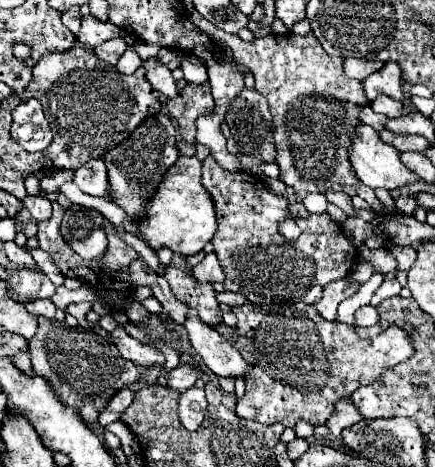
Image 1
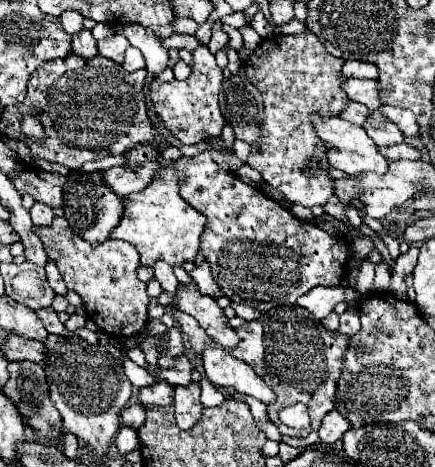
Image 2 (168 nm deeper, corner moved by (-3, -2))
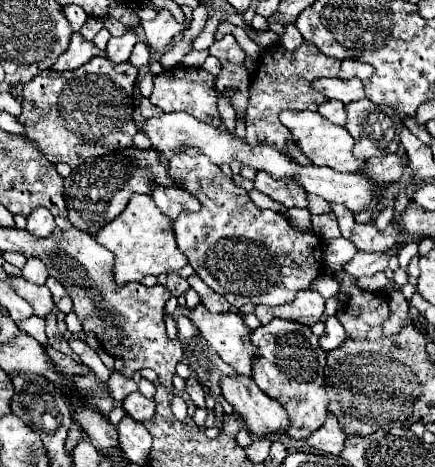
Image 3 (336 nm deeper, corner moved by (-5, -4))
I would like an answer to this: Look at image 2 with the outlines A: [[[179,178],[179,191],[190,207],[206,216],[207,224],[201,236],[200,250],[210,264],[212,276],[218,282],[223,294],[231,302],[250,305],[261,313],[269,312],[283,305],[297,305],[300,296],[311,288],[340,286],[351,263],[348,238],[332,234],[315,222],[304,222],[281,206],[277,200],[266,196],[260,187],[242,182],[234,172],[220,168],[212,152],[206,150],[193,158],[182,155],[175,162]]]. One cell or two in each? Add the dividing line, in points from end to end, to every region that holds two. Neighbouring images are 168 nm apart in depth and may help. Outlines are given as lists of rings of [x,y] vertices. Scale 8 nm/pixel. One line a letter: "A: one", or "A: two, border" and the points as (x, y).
A: one

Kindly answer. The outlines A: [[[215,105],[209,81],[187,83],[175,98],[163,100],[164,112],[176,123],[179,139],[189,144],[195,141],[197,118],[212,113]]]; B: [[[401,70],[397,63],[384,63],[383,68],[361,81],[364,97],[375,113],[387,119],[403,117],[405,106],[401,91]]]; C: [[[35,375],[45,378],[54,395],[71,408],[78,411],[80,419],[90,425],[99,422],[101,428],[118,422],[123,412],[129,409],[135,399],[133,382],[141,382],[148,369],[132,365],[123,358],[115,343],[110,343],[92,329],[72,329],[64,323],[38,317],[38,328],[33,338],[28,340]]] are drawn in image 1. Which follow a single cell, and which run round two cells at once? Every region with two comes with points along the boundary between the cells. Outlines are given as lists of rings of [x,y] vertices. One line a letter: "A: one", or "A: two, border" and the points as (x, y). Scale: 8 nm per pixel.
A: one
B: two, border (401, 101), (382, 94), (370, 103)
C: two, border (130, 387), (123, 387), (106, 404), (98, 416), (98, 420)

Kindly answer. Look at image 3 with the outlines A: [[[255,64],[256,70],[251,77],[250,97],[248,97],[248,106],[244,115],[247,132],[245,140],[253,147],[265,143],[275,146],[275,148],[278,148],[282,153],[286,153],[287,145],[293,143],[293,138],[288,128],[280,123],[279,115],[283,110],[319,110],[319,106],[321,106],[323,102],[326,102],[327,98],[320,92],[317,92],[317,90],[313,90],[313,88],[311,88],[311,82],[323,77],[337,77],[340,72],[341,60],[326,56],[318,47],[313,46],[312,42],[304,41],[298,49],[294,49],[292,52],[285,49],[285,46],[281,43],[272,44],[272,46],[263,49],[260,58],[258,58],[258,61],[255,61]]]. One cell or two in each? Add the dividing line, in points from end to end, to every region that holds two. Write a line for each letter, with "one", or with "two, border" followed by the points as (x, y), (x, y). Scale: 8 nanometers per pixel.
A: one

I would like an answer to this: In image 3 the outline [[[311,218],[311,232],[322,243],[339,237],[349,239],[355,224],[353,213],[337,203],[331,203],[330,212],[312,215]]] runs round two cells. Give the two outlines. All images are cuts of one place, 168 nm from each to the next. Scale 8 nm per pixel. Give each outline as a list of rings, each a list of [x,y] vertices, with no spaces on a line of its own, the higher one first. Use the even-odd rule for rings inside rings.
[[[331,203],[331,212],[336,215],[341,237],[349,239],[355,224],[353,213],[343,204],[337,203]]]
[[[330,211],[326,214],[312,215],[311,218],[311,232],[314,233],[316,240],[320,240],[323,243],[341,237],[334,212]]]

